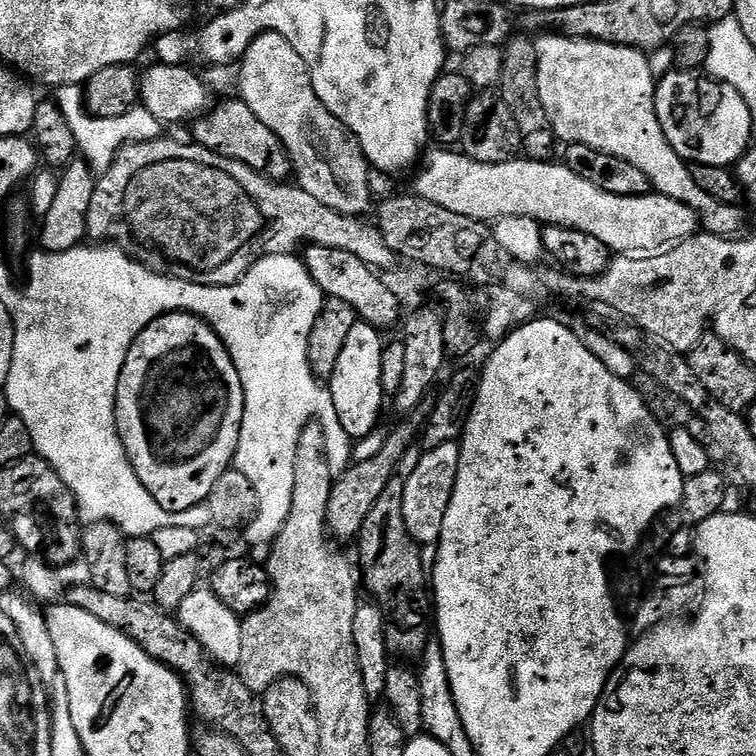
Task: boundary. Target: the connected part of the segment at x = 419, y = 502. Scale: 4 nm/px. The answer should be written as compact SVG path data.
M459 443L434 446L421 455L418 466L414 466L414 474L407 476L404 481L402 518L406 522L406 530L410 534L410 538L414 538L421 546L439 545L442 518L446 518L446 506L450 506L450 498L454 494L454 482L458 478L459 461Z

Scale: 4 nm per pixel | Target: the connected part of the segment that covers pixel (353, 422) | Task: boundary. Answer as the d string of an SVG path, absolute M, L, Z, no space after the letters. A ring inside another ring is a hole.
M358 322L346 337L346 346L342 346L338 366L334 366L334 374L330 378L330 391L334 398L334 410L338 410L338 422L342 422L342 430L346 430L346 434L356 442L375 430L380 420L380 407L386 400L386 393L382 390L385 341L380 340L380 336L381 333L371 324Z

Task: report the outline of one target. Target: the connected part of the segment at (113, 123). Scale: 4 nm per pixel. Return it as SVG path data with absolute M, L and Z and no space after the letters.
M61 84L55 89L56 104L66 114L66 122L70 122L70 130L74 130L76 147L79 155L88 161L93 172L103 174L116 160L116 154L125 144L137 144L140 140L158 140L162 136L162 126L143 106L132 108L118 118L96 118L88 113L83 99L72 97L73 85Z

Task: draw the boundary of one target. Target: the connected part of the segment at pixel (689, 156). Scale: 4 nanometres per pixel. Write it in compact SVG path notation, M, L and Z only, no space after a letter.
M675 71L661 75L656 86L658 122L662 122L662 130L670 146L674 146L677 154L692 164L709 164L719 168L735 165L753 143L754 125L750 122L750 110L746 110L746 102L742 102L742 94L738 94L734 86L723 84L721 80L713 80L711 76L699 71Z

